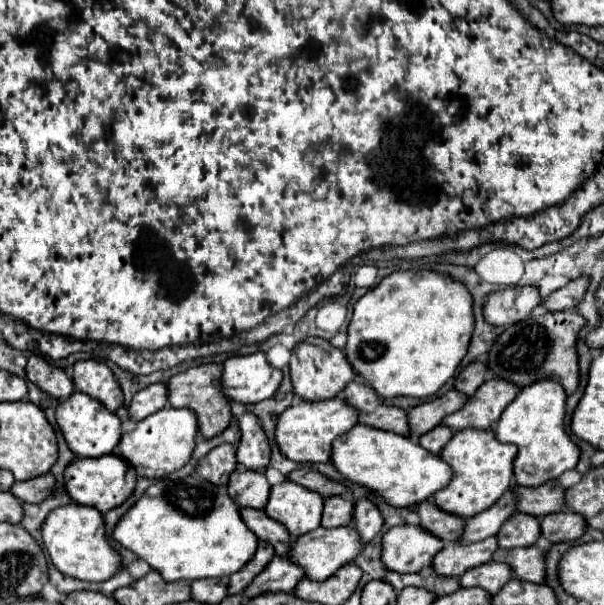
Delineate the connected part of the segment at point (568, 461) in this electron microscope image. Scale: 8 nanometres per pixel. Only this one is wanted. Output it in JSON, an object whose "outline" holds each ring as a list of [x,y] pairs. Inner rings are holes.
{"outline":[[[537,381],[535,385],[523,387],[521,393],[513,399],[513,403],[503,411],[503,415],[495,427],[495,435],[503,443],[515,443],[519,447],[519,453],[513,463],[517,485],[537,487],[545,481],[557,479],[559,475],[563,475],[565,471],[569,471],[577,465],[577,461],[581,457],[581,449],[565,431],[565,401],[567,401],[567,393],[563,393],[561,385],[555,385],[555,381]]]}

